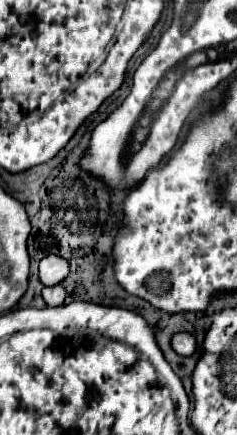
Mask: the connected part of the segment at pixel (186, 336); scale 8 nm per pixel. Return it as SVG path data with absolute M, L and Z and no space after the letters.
M175 333L171 337L171 347L179 353L179 355L191 355L197 349L197 341L191 333Z

